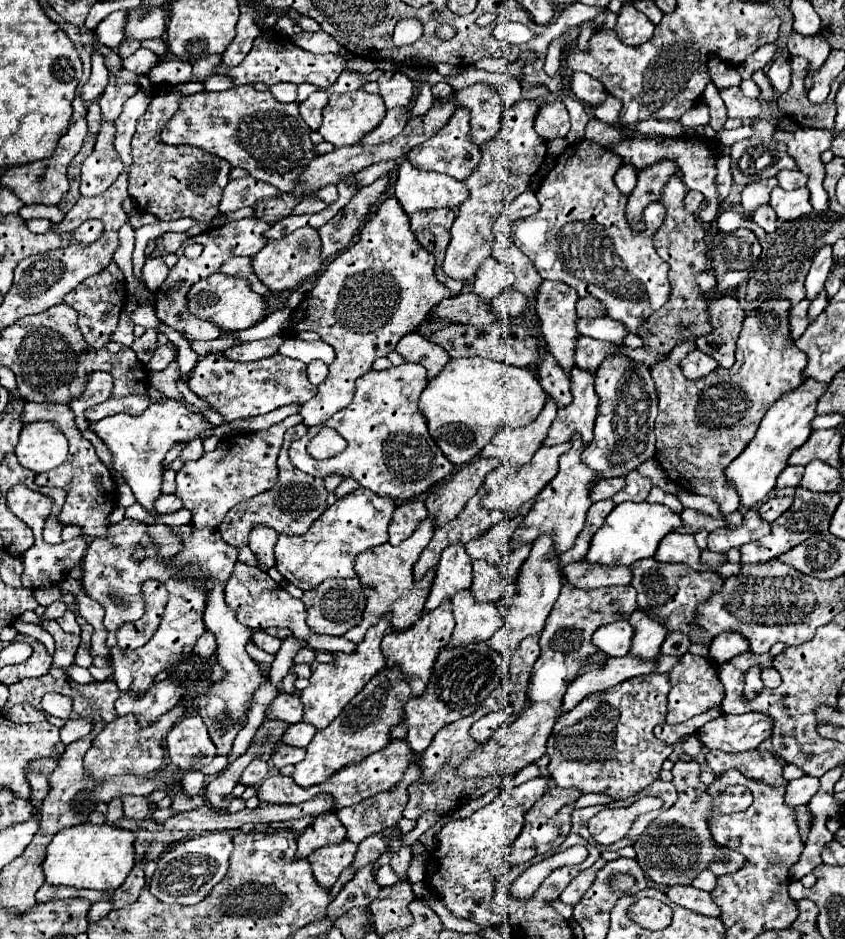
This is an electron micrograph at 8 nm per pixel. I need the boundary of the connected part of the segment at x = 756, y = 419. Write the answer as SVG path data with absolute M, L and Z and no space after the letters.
M777 300L745 318L737 340L737 362L731 368L717 368L697 380L687 380L679 370L679 362L671 356L651 368L659 396L659 416L655 420L657 460L681 490L713 498L723 516L739 506L735 490L725 482L725 466L753 440L767 408L803 382L801 372L807 358L789 338L789 308L785 300Z

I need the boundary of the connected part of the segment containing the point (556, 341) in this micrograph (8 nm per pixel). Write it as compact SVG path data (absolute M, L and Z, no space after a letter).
M543 280L543 284L539 286L539 292L537 292L537 314L539 314L539 320L541 320L541 332L543 332L543 338L549 346L549 350L553 352L553 356L557 358L559 366L569 374L571 370L571 364L575 364L573 360L573 348L575 348L575 338L579 336L577 328L575 328L575 320L577 320L577 314L575 314L575 302L577 302L577 292L575 288L563 284L563 282L549 282L549 280Z

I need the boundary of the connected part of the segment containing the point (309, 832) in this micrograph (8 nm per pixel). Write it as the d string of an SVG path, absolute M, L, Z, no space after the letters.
M333 812L319 814L315 822L299 836L297 844L297 856L305 858L309 856L315 848L321 848L323 844L339 844L345 836L345 826L339 822L339 818Z

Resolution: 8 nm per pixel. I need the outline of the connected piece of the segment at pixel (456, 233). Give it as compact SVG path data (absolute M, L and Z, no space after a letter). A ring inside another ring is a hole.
M521 100L511 104L511 108L507 108L507 112L503 114L499 132L481 146L481 162L465 180L469 198L459 206L455 224L451 228L451 242L443 260L445 276L461 280L463 284L471 284L475 280L479 264L491 256L491 224L495 222L495 216L499 216L499 212L503 212L503 208L507 208L511 200L527 190L527 180L531 180L531 176L545 162L547 142L533 130L537 108L539 102L535 100ZM505 154L515 154L515 160L507 158Z

